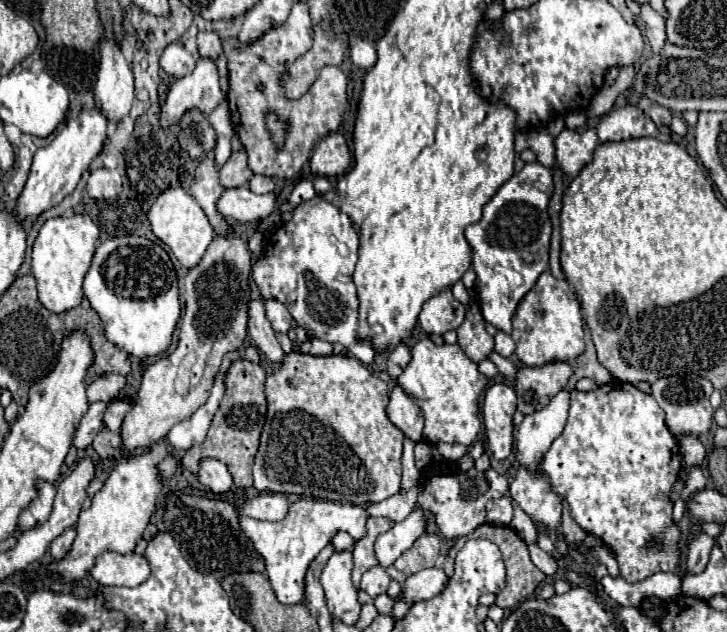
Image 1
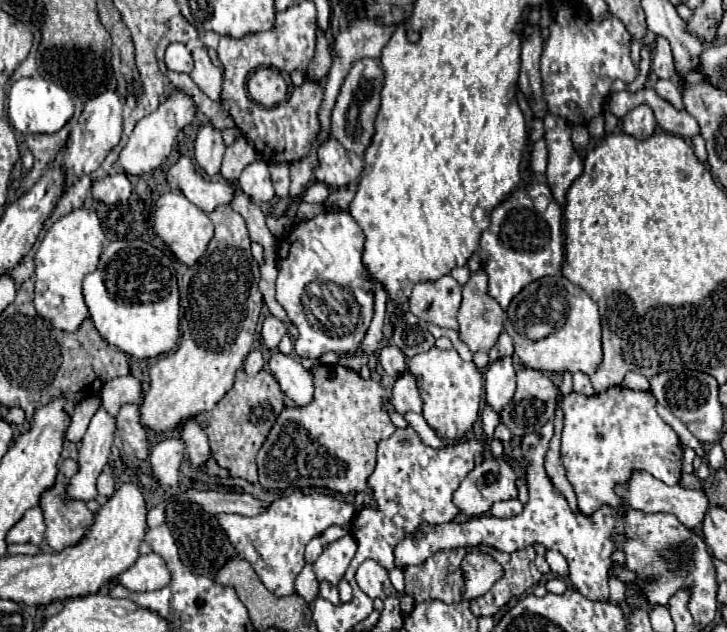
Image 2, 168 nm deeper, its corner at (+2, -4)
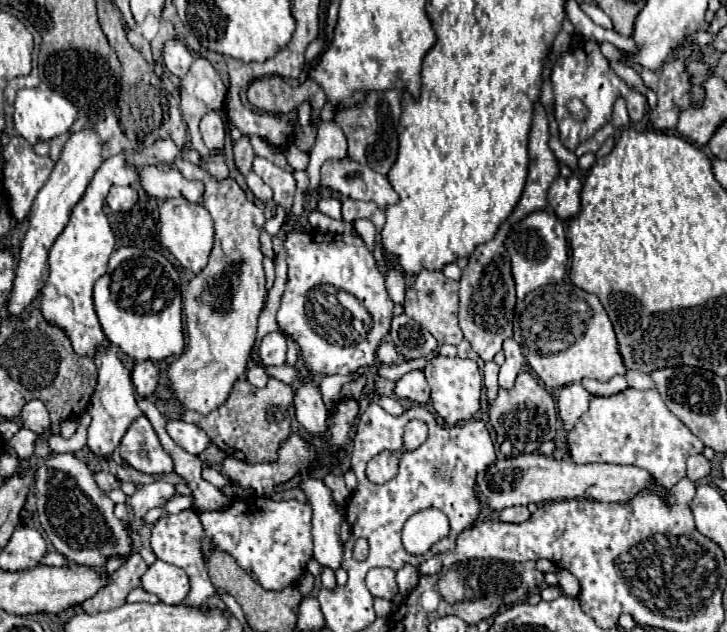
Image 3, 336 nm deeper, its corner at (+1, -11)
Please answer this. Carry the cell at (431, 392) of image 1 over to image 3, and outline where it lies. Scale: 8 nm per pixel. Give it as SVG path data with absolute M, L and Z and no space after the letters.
M435 356L423 372L431 386L433 410L437 412L439 418L445 420L445 424L457 424L461 420L471 420L475 416L481 400L481 372L473 360L463 360L459 356L455 358Z

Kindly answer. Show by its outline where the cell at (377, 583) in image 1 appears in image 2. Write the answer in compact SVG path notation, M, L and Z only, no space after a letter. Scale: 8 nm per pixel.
M364 561L356 571L358 587L370 597L370 599L386 599L392 595L398 595L394 587L390 585L388 571L382 569L376 561Z

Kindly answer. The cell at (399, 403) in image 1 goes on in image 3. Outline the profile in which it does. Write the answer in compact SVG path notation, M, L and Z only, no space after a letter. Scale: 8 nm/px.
M411 370L411 372L403 374L403 376L397 380L395 394L397 394L399 398L407 398L407 400L417 402L417 404L427 404L431 390L429 390L429 384L427 384L427 380L425 380L423 370Z

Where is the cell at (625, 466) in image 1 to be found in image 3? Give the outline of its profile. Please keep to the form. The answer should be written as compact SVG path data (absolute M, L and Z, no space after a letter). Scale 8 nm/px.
M625 388L613 396L591 396L589 410L569 434L569 450L577 464L633 464L645 468L665 488L671 488L685 478L687 458L701 454L705 444L669 412L657 390Z

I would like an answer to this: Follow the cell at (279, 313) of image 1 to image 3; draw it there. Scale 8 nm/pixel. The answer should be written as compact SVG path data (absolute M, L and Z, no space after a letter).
M271 332L263 338L259 346L259 356L265 366L281 366L285 364L285 354L287 354L287 340L279 332Z

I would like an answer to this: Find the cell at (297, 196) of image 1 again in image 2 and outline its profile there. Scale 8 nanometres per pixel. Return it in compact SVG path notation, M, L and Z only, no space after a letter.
M312 183L310 187L306 187L306 191L302 193L300 199L306 203L324 203L328 193L330 193L330 189L324 183Z

